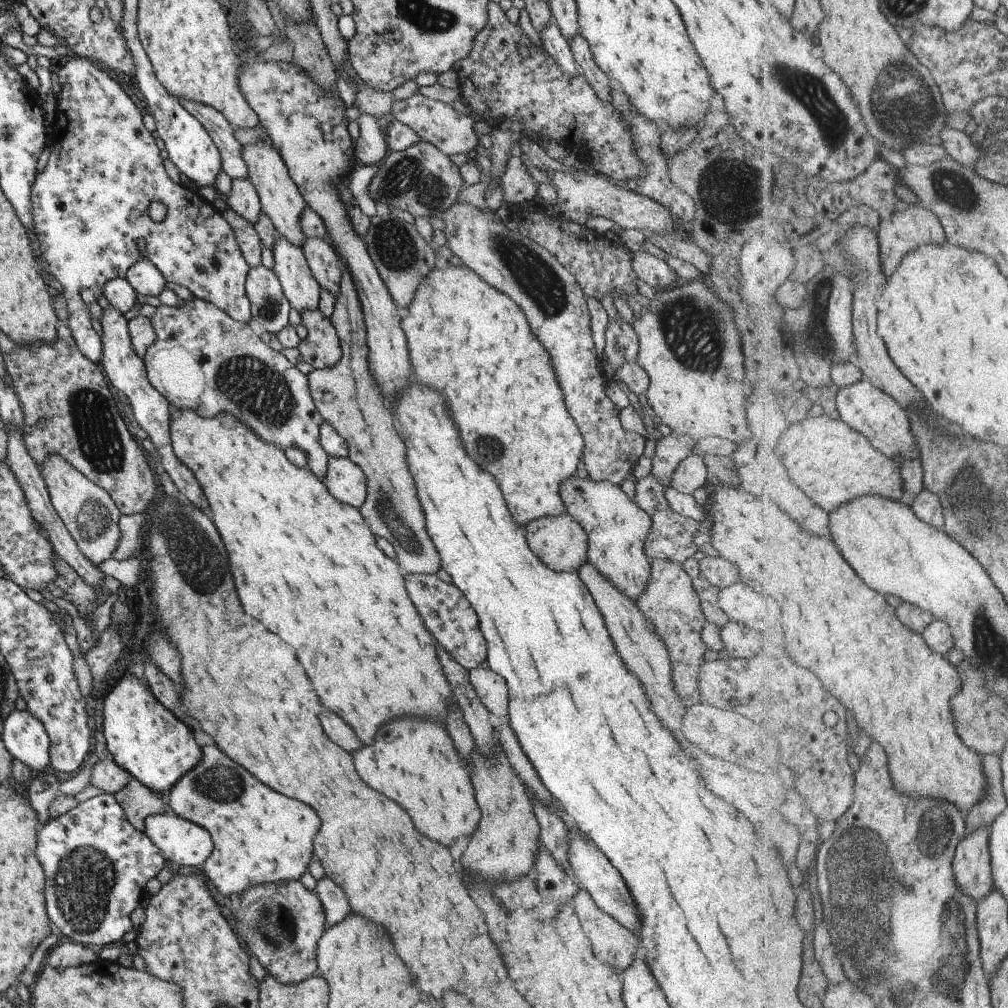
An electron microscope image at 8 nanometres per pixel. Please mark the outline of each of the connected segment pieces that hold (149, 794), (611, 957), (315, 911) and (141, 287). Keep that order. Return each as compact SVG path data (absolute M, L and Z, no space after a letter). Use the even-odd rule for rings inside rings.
M130 778L129 782L112 797L123 809L126 821L141 832L144 829L145 818L163 813L161 795L133 778Z
M579 887L579 890L575 891L575 894L571 898L571 904L576 920L582 928L582 933L587 936L589 942L591 942L593 952L595 952L603 962L607 962L607 964L613 966L613 968L623 970L625 967L628 967L633 960L633 952L635 952L635 944L637 944L635 936L633 936L629 930L625 930L618 922L615 922L606 912L603 912L603 910L593 902L593 899L583 887Z
M299 879L271 883L269 890L267 885L251 885L242 892L245 900L241 902L241 916L237 916L235 923L236 932L248 954L254 954L277 982L290 985L304 981L316 970L316 944L326 927L323 907L315 891L305 889ZM283 920L289 924L281 924ZM261 926L265 926L265 930L261 930Z
M147 259L135 261L125 273L124 279L137 294L158 296L166 287L162 274Z

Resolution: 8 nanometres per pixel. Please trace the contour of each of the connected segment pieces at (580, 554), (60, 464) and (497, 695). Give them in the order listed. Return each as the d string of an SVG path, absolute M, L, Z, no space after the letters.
M566 510L557 516L542 516L529 522L529 526L525 526L525 538L531 552L551 570L577 570L579 560L587 561L585 531Z
M51 453L38 467L45 483L51 506L65 525L84 557L95 566L107 560L117 546L120 512L111 497L94 482L87 480L57 453Z
M475 667L468 670L468 679L481 704L497 718L507 716L505 680L491 669Z

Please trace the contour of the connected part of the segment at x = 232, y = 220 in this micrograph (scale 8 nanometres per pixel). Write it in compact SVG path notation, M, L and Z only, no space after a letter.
M229 208L221 212L221 216L232 228L235 240L245 262L251 268L256 267L260 263L261 241L253 225Z

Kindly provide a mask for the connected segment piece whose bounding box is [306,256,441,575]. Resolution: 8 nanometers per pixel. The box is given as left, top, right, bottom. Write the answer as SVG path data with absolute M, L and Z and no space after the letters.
M338 256L338 265L341 269L340 283L337 294L334 296L334 307L332 313L329 316L331 324L335 329L337 338L339 339L340 346L340 359L332 367L327 367L324 369L313 369L308 375L306 375L306 379L308 380L308 389L315 405L316 412L321 415L323 421L328 422L336 431L343 440L345 440L346 445L348 446L348 457L351 462L354 462L366 476L366 495L363 501L363 504L357 508L360 512L360 515L364 518L365 523L368 526L368 529L372 532L373 536L377 535L381 538L384 538L391 544L394 549L395 557L394 560L401 572L402 575L434 575L437 570L439 570L440 566L440 558L435 550L434 544L430 541L429 535L425 530L425 517L423 511L421 510L421 505L416 497L416 492L414 489L414 484L409 474L408 468L406 467L404 461L404 444L402 443L401 438L397 435L395 428L393 427L393 422L391 421L392 414L389 412L389 408L386 405L385 400L382 398L382 394L380 393L380 388L378 384L374 381L372 374L370 373L368 367L368 348L366 347L366 332L364 325L364 318L362 315L362 310L360 307L360 302L358 301L356 290L354 289L351 275L348 273L346 266L341 262L340 257Z

